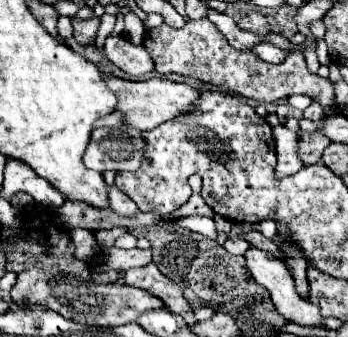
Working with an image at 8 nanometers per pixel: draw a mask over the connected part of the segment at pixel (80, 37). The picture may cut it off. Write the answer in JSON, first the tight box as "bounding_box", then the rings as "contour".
{"bounding_box":[74,17,100,45],"contour":[[[92,17],[90,21],[84,21],[84,23],[74,21],[74,39],[82,45],[88,45],[96,37],[98,25],[100,25],[100,19],[96,19],[96,17]]]}

